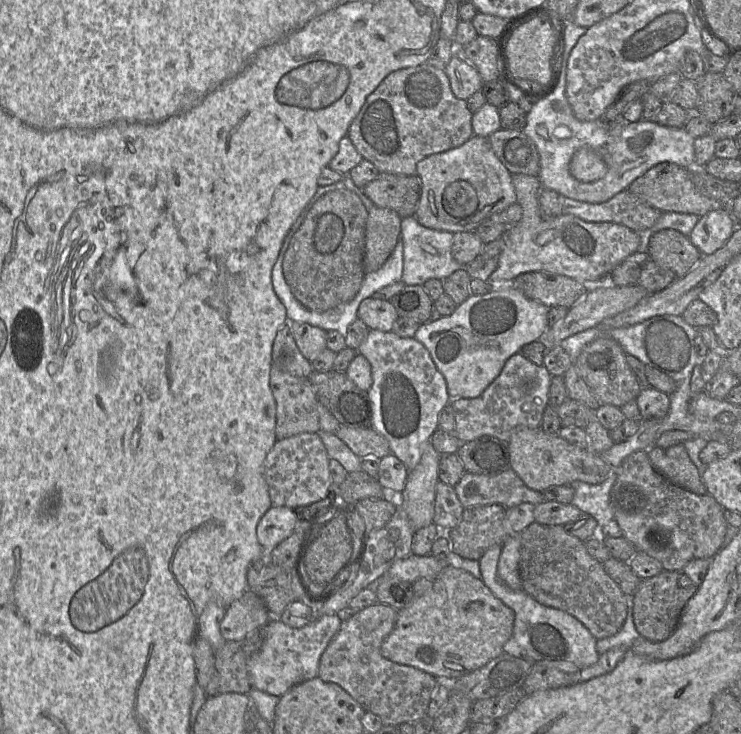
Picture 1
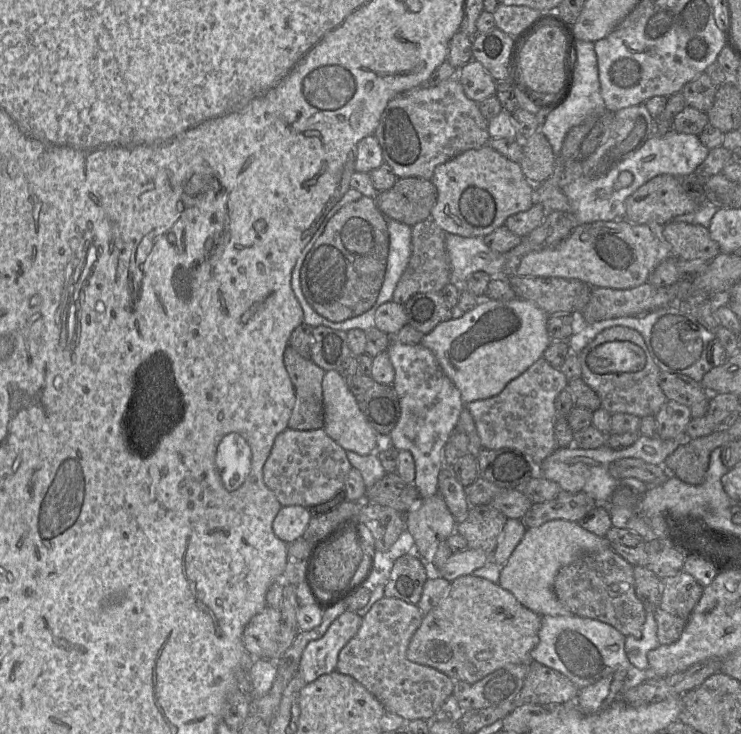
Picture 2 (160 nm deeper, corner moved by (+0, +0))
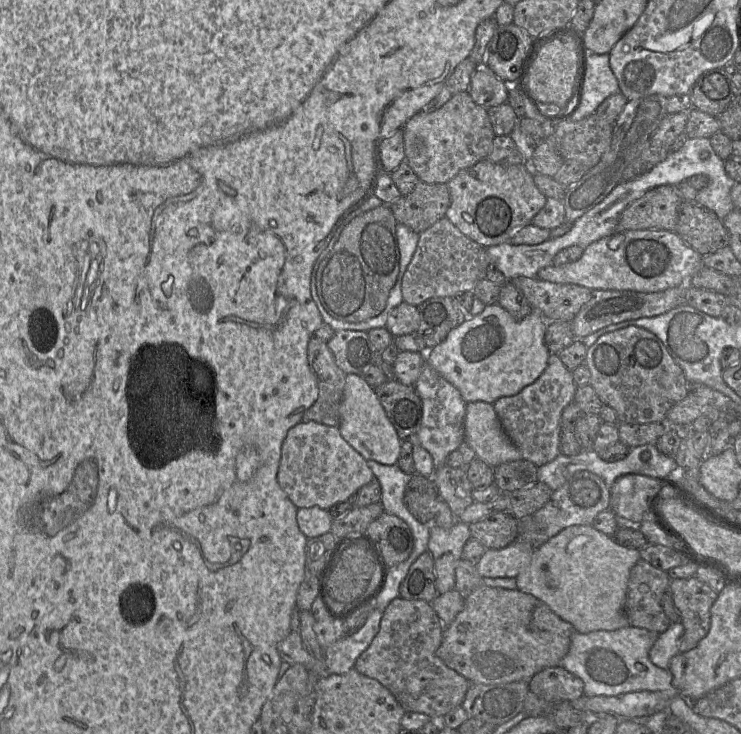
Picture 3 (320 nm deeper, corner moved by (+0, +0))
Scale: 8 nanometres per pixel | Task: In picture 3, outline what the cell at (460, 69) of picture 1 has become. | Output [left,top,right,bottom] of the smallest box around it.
[468,66,510,109]

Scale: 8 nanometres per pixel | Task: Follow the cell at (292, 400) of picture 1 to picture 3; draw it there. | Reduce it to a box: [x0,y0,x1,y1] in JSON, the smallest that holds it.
[301,336,347,426]

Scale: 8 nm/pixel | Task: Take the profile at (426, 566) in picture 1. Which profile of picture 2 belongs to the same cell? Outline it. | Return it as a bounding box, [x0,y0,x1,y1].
[432,549,491,582]

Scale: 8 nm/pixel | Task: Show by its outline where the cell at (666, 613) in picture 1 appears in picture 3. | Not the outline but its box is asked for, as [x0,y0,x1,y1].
[669,577,718,652]

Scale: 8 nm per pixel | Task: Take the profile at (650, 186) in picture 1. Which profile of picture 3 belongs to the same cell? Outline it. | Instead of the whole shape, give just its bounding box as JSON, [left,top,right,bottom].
[616,185,683,232]

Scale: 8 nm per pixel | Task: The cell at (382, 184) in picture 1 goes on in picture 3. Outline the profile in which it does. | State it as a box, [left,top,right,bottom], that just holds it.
[390,181,451,233]

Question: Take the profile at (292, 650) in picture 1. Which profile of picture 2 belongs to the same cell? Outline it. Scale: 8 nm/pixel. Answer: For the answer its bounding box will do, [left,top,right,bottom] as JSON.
[298,611,362,684]

